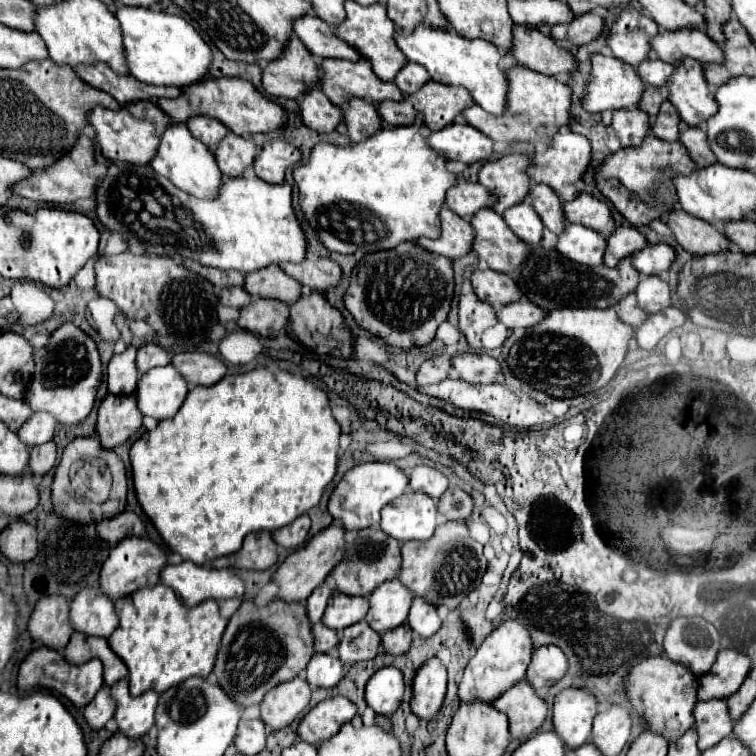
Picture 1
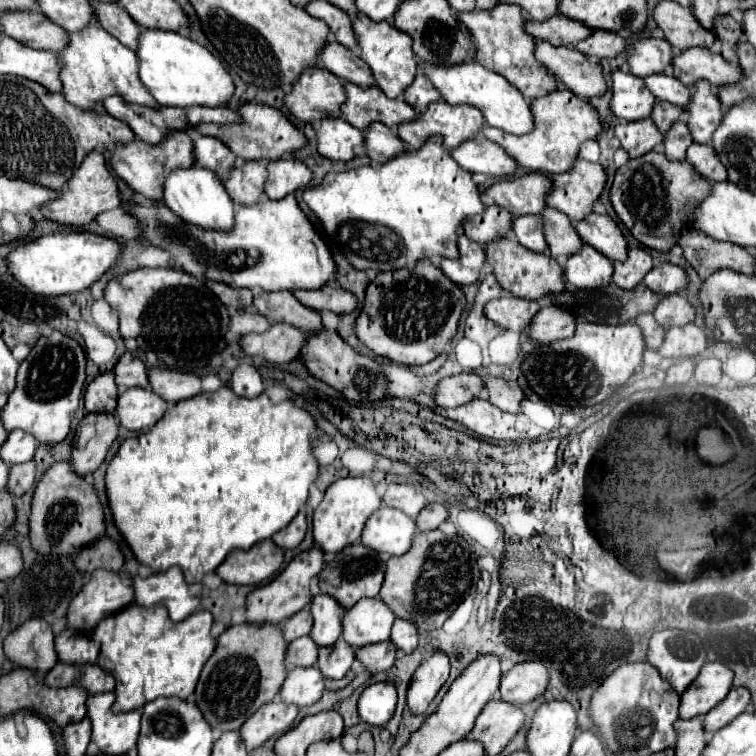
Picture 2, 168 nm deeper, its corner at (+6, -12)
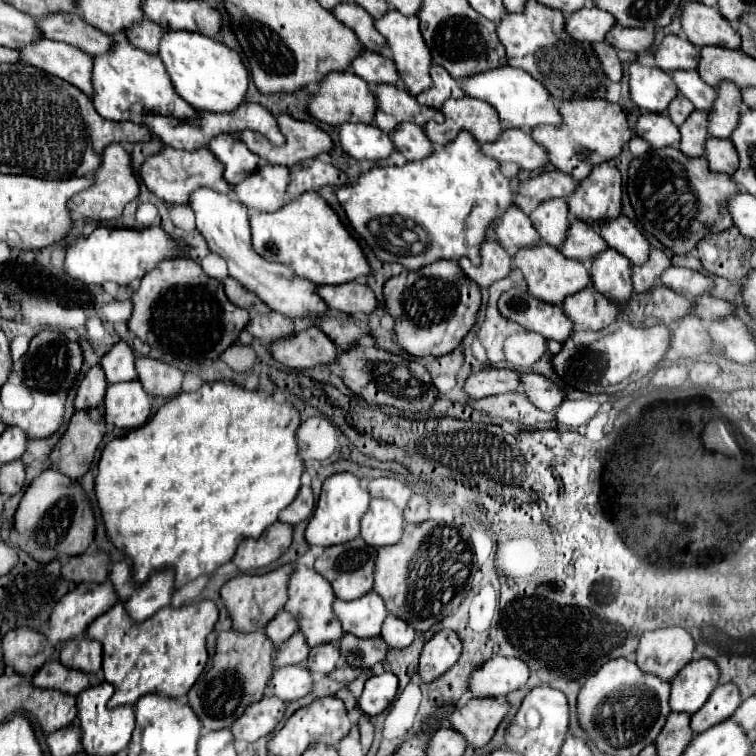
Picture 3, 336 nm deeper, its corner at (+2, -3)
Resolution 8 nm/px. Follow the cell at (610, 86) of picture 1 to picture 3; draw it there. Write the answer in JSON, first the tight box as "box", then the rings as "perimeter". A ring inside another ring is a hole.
{"box":[629,63,679,113],"perimeter":[[[639,63],[629,67],[629,87],[631,99],[639,105],[639,109],[651,113],[665,113],[679,93],[671,73],[665,73],[659,67],[643,67]]]}

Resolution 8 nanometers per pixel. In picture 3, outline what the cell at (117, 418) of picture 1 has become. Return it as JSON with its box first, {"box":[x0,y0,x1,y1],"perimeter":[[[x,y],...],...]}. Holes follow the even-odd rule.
{"box":[49,407,105,481],"perimeter":[[[103,407],[75,411],[67,425],[67,431],[55,445],[53,453],[49,455],[51,463],[55,463],[57,469],[63,475],[67,475],[69,479],[73,479],[73,481],[81,479],[87,473],[103,435],[105,435]],[[63,443],[73,445],[73,451],[69,455],[61,453]]]}

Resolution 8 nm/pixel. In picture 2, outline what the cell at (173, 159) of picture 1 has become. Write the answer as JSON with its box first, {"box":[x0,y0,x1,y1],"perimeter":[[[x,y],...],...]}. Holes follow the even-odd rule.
{"box":[163,164,235,228],"perimeter":[[[197,164],[189,168],[175,168],[163,184],[163,202],[183,220],[191,220],[191,224],[199,224],[201,228],[231,228],[235,204],[229,200],[227,192],[223,192],[223,184],[217,174],[209,168],[199,168]]]}

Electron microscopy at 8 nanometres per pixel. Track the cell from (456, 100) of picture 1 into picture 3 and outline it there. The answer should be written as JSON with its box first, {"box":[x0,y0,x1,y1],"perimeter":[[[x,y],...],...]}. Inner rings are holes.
{"box":[425,97,503,147],"perimeter":[[[473,97],[449,99],[441,111],[445,115],[445,123],[439,125],[435,121],[429,121],[425,125],[425,135],[435,147],[451,143],[451,139],[455,139],[455,135],[463,129],[471,131],[479,143],[497,141],[503,131],[497,111],[489,103]]]}

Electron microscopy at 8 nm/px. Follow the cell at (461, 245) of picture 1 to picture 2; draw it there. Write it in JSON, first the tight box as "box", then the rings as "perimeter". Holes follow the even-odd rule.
{"box":[439,234,485,284],"perimeter":[[[459,234],[459,256],[457,258],[441,258],[439,268],[445,276],[455,284],[473,284],[479,280],[481,266],[485,264],[485,252],[479,242],[469,240],[465,234]]]}

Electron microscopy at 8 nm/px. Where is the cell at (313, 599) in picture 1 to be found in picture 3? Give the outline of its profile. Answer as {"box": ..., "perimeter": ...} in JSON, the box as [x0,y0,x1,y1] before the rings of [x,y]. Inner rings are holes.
{"box":[265,611,297,645],"perimeter":[[[279,611],[279,613],[267,623],[267,627],[265,627],[265,635],[267,635],[275,645],[285,643],[295,631],[297,631],[295,619],[291,619],[291,615],[287,615],[285,611]]]}

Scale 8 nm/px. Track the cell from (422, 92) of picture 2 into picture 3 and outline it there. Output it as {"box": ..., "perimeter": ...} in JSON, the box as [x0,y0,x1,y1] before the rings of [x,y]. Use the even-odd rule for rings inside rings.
{"box":[417,65,465,109],"perimeter":[[[433,65],[431,67],[431,77],[433,77],[433,87],[417,95],[417,101],[421,105],[441,109],[447,99],[461,99],[465,95],[463,89],[459,87],[459,83],[443,67]]]}

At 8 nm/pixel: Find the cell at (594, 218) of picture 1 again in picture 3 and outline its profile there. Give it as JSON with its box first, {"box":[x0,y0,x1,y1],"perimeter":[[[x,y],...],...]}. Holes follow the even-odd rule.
{"box":[599,215,649,265],"perimeter":[[[625,215],[601,223],[599,235],[603,235],[607,245],[625,255],[633,265],[643,265],[649,259],[649,241]]]}

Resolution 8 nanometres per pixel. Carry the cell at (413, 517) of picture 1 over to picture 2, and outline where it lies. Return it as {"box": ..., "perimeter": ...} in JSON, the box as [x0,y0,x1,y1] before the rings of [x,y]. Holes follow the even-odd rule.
{"box":[361,506,419,556],"perimeter":[[[381,506],[377,512],[371,514],[371,518],[365,524],[361,544],[367,544],[369,548],[375,548],[379,554],[393,556],[393,554],[405,554],[411,544],[413,536],[419,532],[415,518],[389,508]]]}

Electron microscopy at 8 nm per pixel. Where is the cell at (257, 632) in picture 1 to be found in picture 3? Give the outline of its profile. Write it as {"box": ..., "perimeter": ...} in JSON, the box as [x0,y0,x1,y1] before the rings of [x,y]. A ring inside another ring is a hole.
{"box":[189,631,275,731],"perimeter":[[[223,631],[217,635],[215,653],[209,661],[209,667],[203,671],[199,681],[189,691],[189,705],[197,713],[205,731],[217,731],[231,727],[233,721],[243,715],[245,707],[259,701],[265,695],[267,683],[273,675],[271,655],[275,645],[267,639],[263,631],[255,633],[237,633]]]}

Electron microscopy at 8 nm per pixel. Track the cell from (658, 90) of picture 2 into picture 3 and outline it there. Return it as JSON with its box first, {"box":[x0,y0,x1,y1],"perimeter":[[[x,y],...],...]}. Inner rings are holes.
{"box":[671,71,717,111],"perimeter":[[[675,71],[671,75],[675,77],[679,93],[685,95],[695,109],[699,109],[699,111],[713,109],[717,91],[713,87],[707,87],[707,83],[703,83],[703,79],[699,79],[697,71]]]}

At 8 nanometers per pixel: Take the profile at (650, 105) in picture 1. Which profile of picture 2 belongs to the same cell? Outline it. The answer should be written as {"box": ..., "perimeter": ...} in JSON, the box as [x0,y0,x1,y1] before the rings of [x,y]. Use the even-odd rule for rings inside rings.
{"box":[651,102,683,132],"perimeter":[[[657,102],[653,106],[651,112],[651,120],[653,124],[659,128],[659,132],[667,132],[667,126],[671,126],[675,120],[679,120],[683,108],[675,106],[675,104],[667,104],[667,102]]]}

